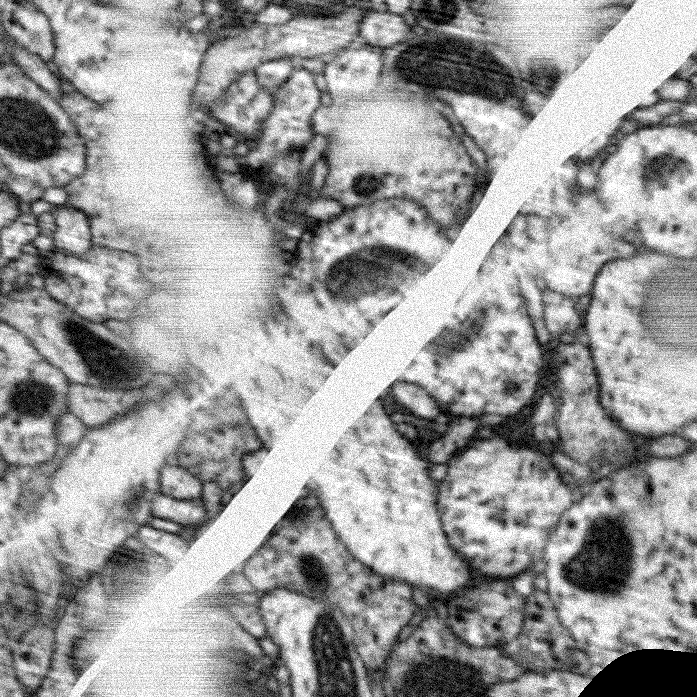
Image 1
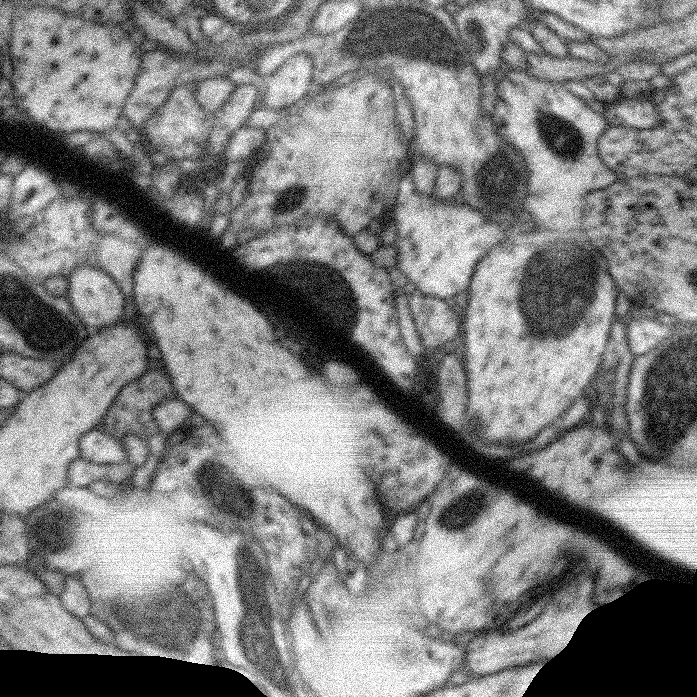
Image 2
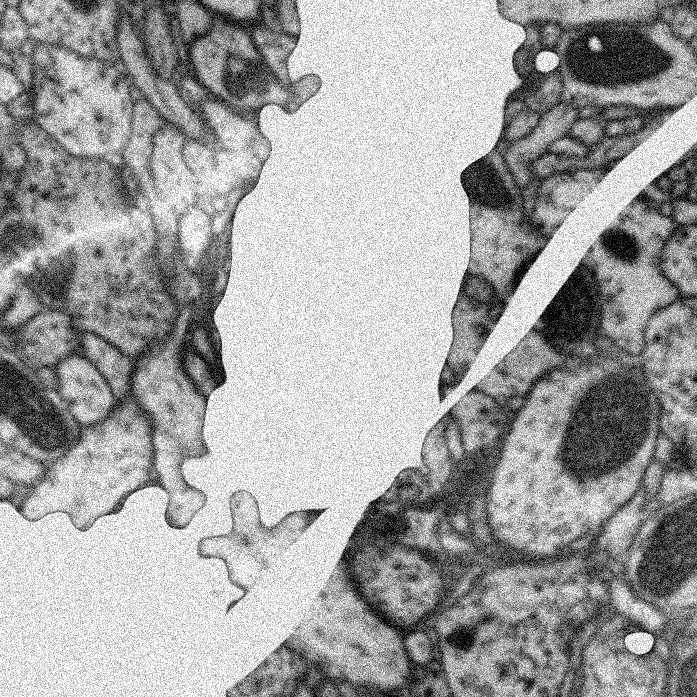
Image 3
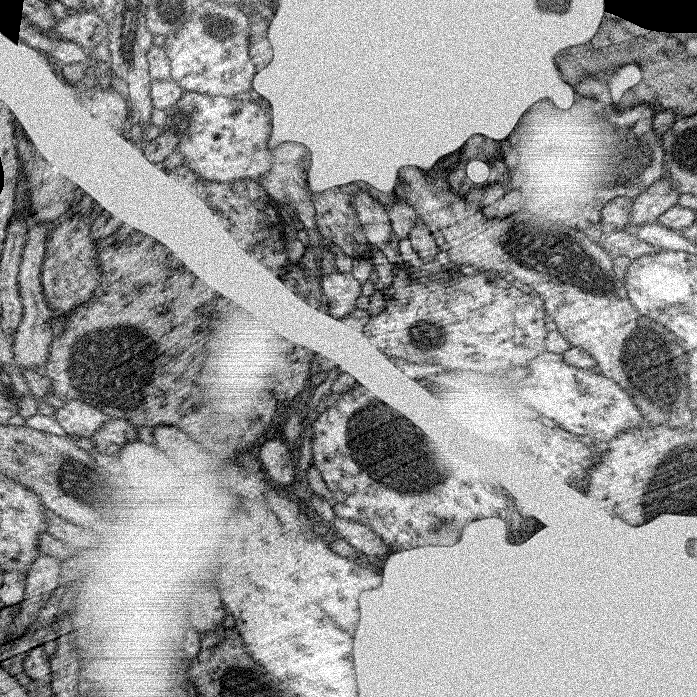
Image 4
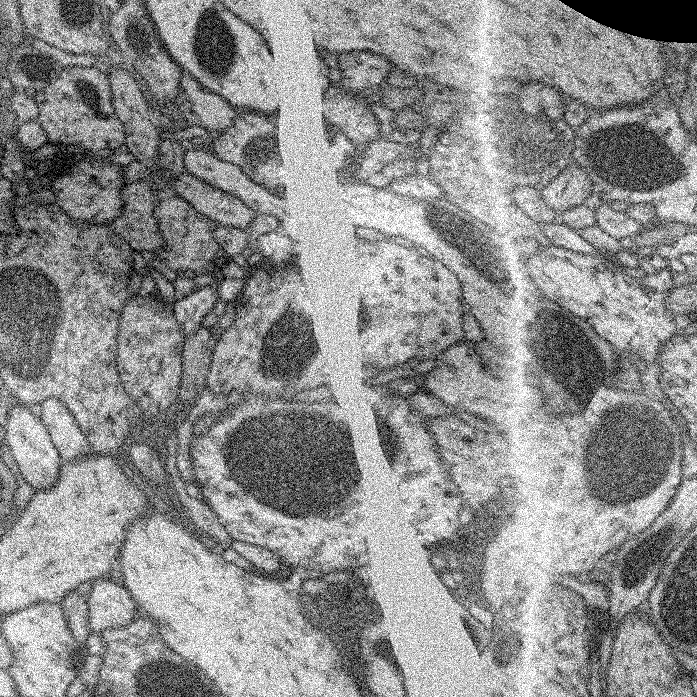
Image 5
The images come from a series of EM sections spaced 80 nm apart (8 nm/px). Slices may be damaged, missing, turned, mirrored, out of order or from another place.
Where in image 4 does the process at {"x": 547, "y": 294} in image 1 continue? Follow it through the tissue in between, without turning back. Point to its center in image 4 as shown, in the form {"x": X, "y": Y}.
{"x": 557, "y": 456}

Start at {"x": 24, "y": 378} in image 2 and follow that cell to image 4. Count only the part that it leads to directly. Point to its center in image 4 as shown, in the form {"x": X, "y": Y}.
{"x": 76, "y": 537}

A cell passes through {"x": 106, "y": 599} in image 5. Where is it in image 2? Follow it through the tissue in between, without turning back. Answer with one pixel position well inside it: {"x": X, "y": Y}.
{"x": 172, "y": 414}

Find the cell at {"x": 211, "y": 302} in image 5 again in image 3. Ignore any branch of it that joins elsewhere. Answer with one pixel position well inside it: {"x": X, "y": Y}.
{"x": 195, "y": 229}

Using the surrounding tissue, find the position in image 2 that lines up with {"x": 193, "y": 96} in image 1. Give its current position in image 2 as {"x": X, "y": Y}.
{"x": 125, "y": 104}

